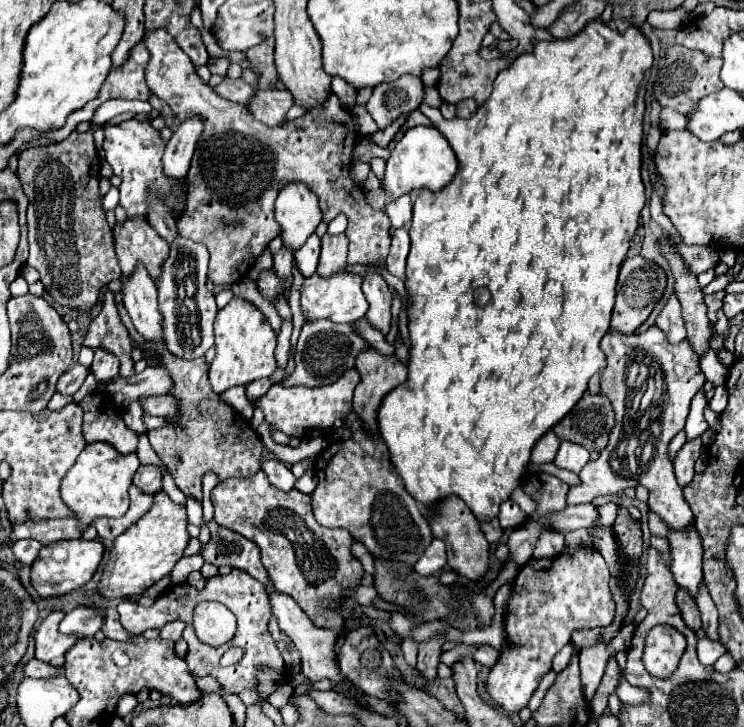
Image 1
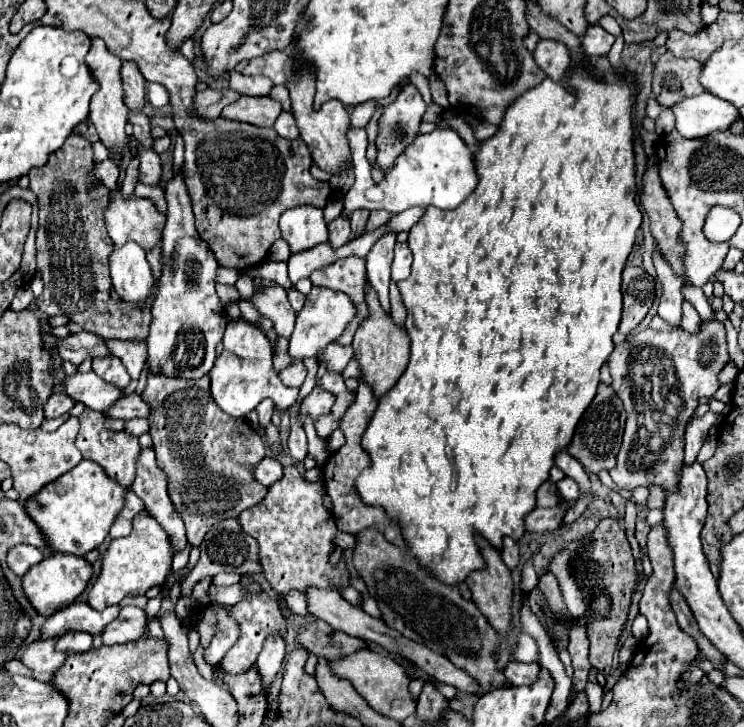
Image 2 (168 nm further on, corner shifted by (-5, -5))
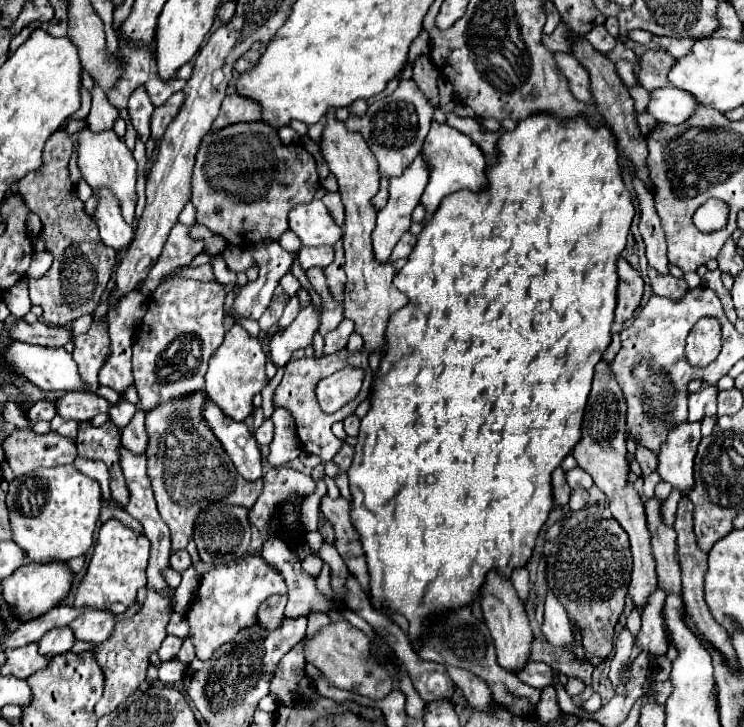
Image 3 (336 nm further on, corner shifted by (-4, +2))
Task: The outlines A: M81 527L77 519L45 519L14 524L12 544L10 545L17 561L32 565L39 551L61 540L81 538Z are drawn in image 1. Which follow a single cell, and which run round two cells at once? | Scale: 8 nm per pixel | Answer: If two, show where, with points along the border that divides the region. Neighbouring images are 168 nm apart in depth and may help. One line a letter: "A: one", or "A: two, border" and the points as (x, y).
A: two, border (13, 541), (25, 537), (35, 538), (43, 546)

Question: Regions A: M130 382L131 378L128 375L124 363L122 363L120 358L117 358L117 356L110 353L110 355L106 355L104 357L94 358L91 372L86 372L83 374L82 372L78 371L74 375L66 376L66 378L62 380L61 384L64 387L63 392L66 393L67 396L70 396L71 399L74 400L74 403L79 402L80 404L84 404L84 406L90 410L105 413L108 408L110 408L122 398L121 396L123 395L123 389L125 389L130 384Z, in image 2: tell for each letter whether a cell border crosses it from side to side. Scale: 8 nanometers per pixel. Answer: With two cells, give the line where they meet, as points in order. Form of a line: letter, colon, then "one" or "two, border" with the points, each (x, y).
A: two, border (92, 371), (109, 383), (122, 389)

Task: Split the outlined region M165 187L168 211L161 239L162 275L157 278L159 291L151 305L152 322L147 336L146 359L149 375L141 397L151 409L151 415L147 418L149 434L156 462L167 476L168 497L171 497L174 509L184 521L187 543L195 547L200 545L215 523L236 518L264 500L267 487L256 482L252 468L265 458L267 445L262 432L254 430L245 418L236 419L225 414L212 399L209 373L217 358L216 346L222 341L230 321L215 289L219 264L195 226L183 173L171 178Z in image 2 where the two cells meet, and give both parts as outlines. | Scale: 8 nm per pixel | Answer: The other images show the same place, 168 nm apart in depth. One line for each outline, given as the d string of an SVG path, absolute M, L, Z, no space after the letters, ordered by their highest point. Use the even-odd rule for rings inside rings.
M183 173L171 178L165 187L168 211L161 239L162 275L157 278L159 291L151 305L146 366L148 374L198 380L212 371L216 346L222 341L230 319L215 289L219 264L195 226Z
M149 374L145 387L141 397L151 409L147 420L156 462L160 470L166 473L168 497L171 497L174 509L184 521L187 543L195 547L200 545L215 523L236 518L264 500L267 487L256 482L252 468L265 458L266 441L262 432L254 430L245 418L236 419L217 406L212 399L209 375L198 380L184 380Z

